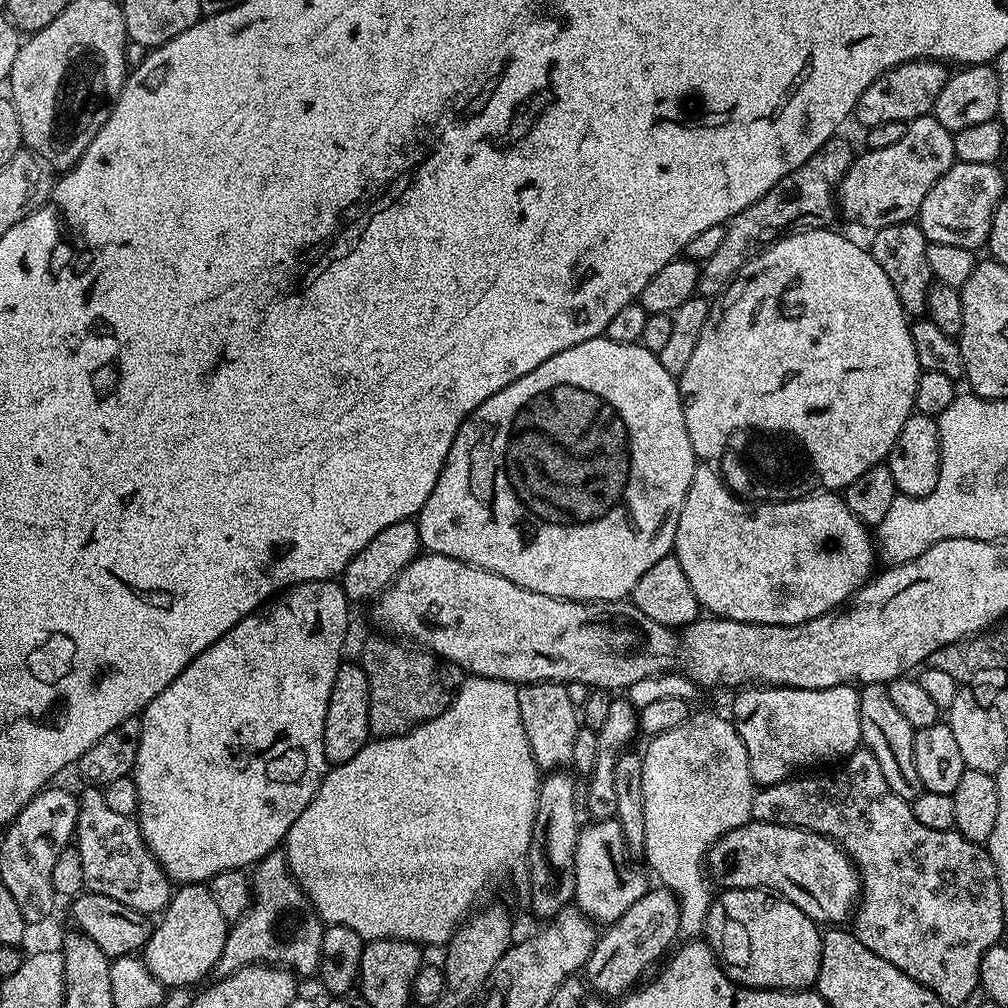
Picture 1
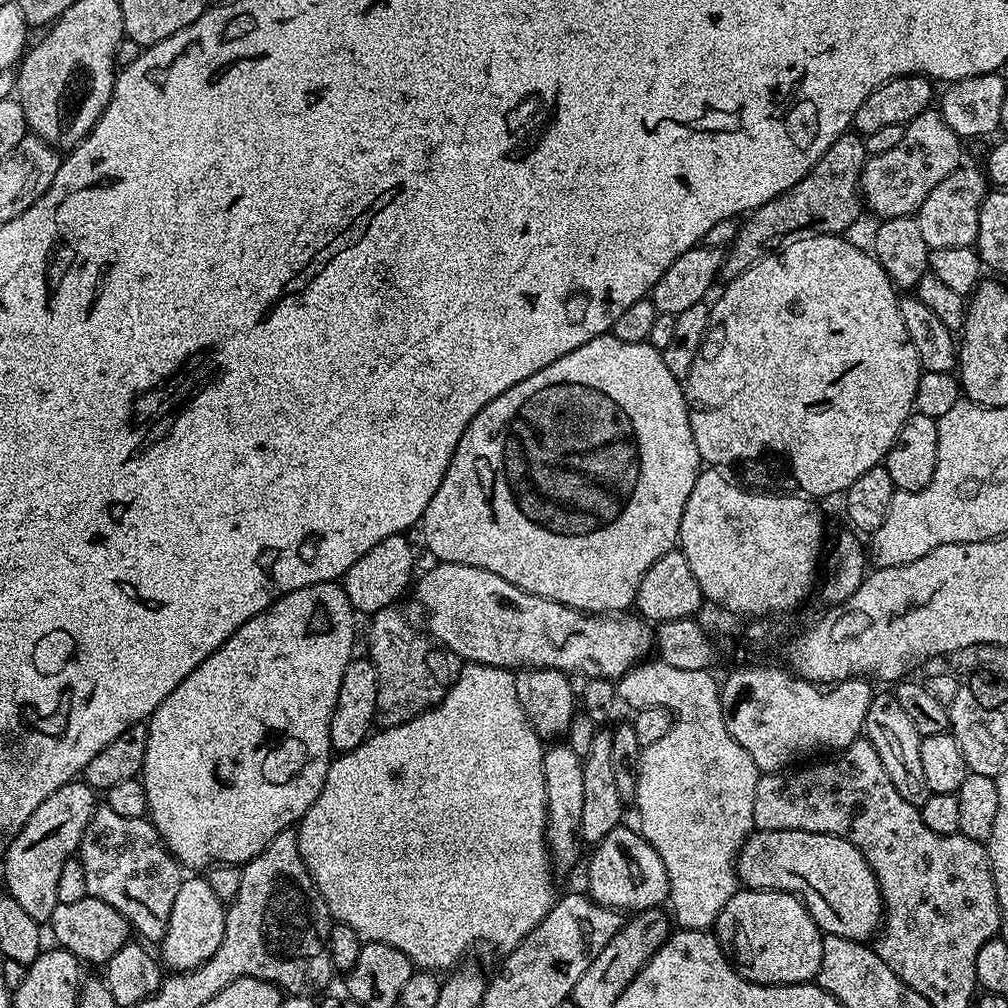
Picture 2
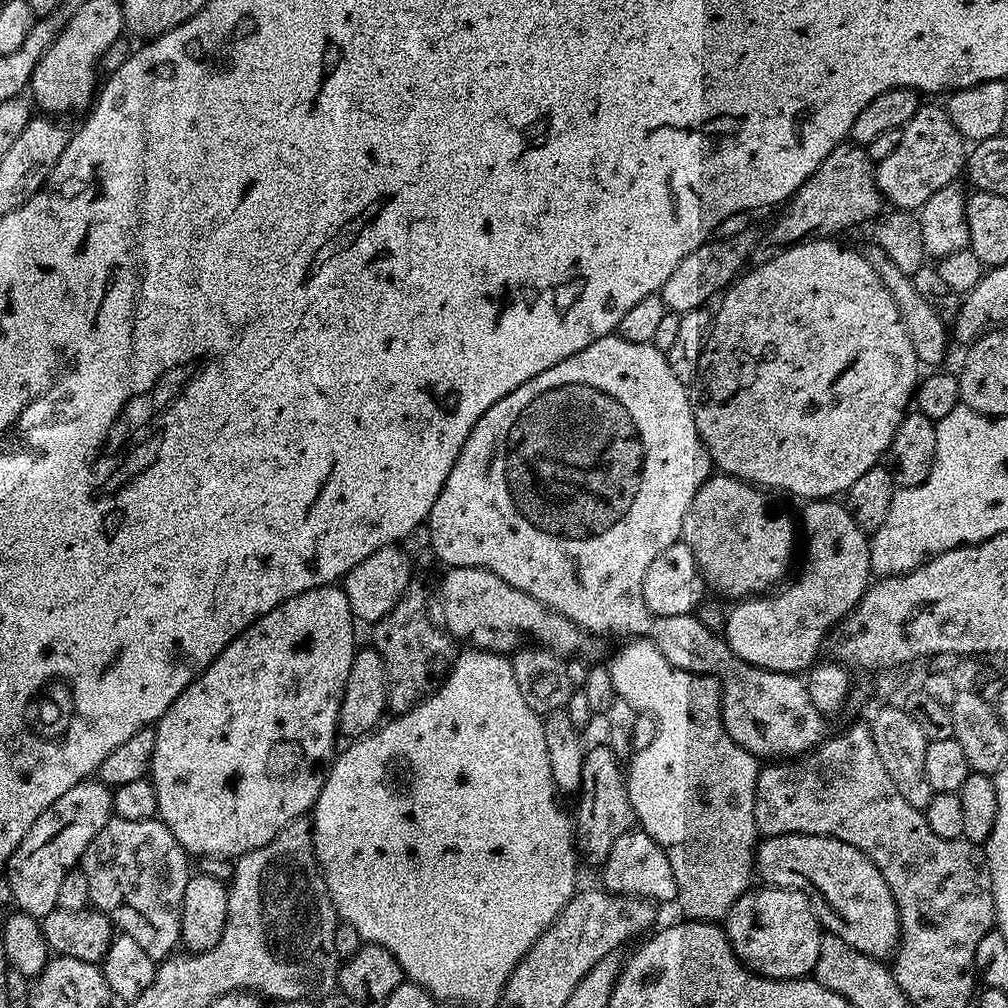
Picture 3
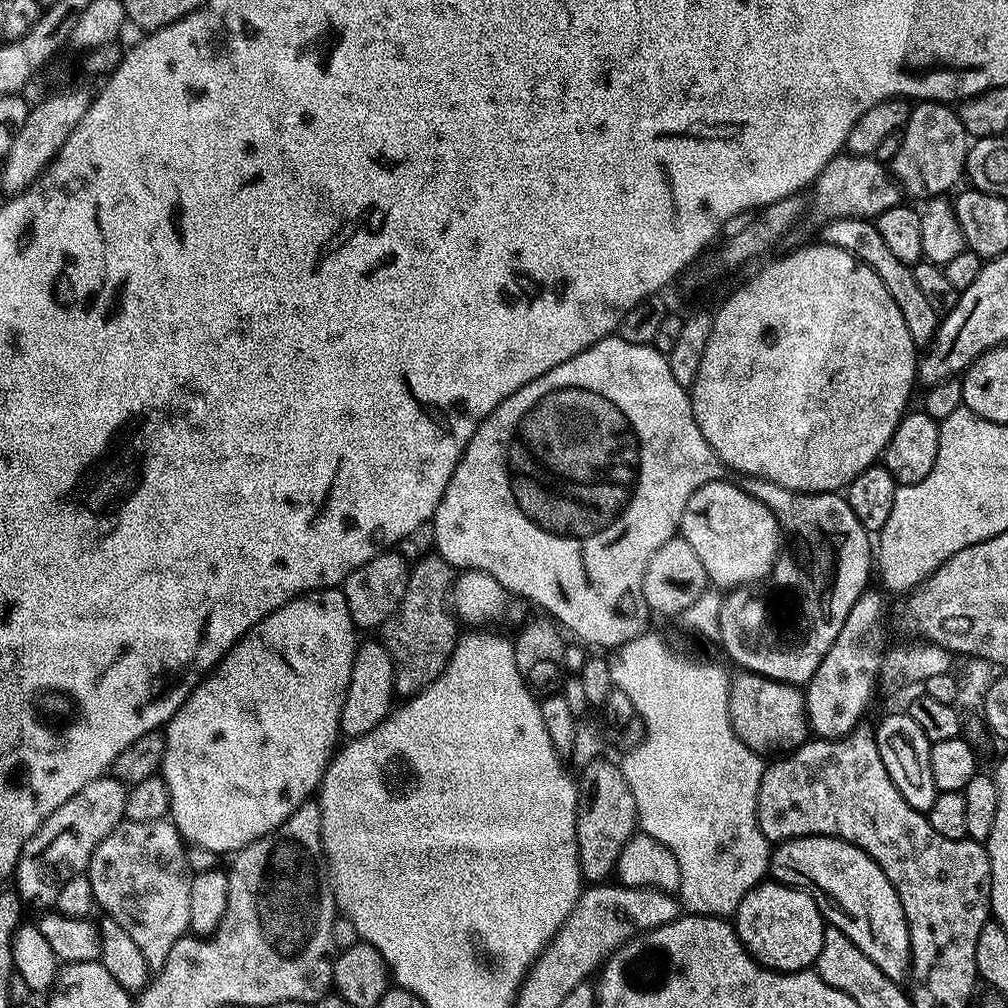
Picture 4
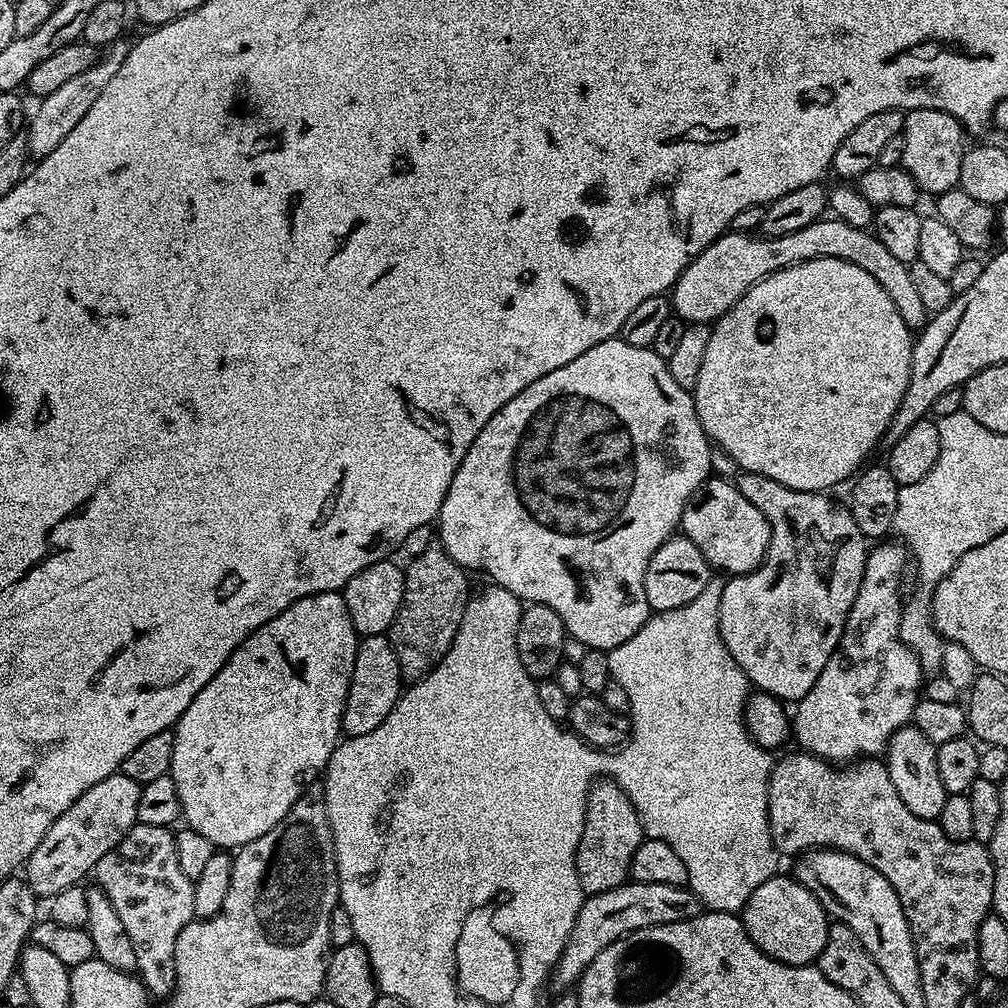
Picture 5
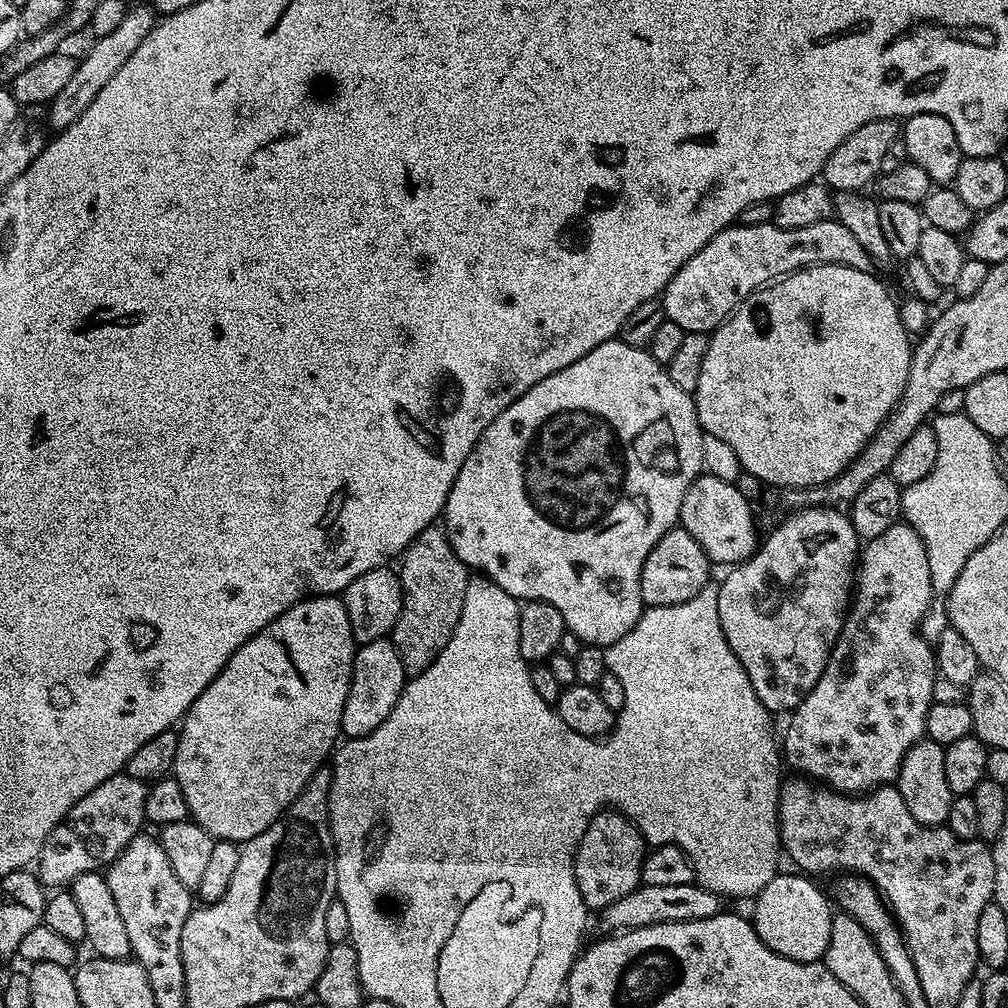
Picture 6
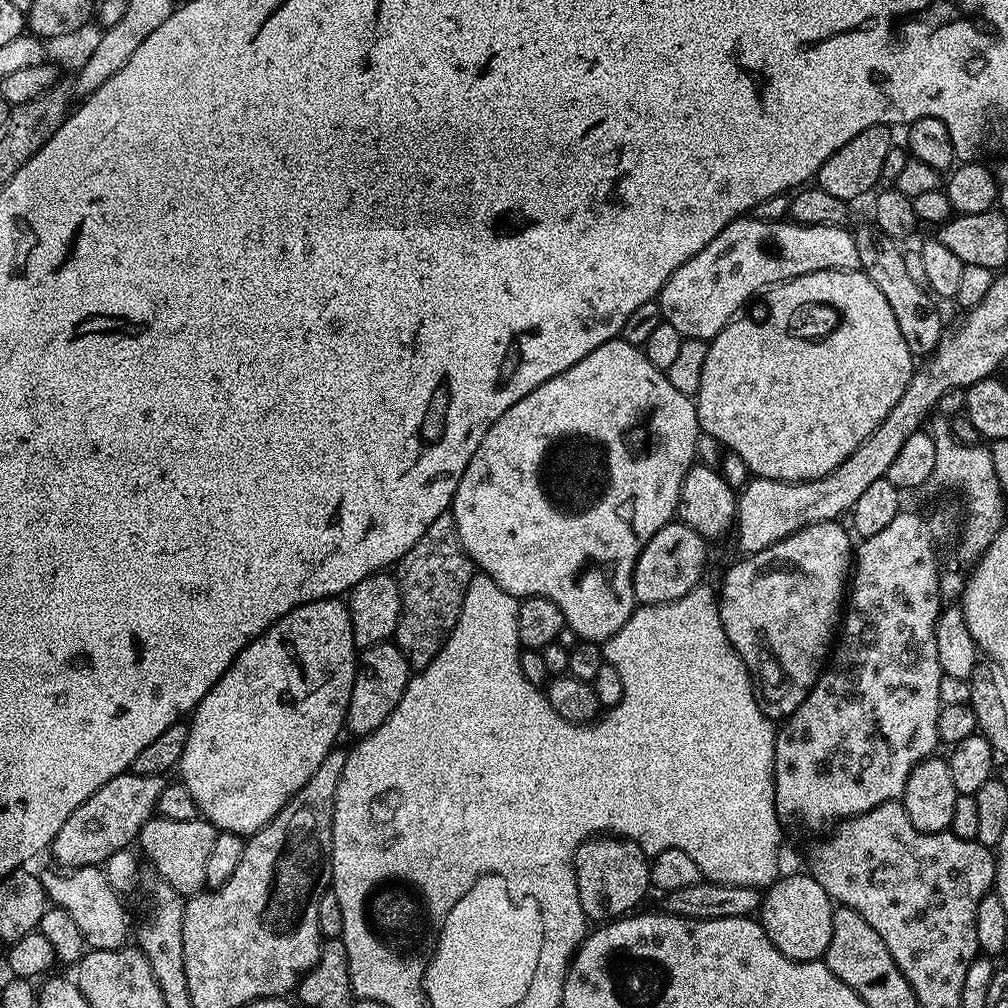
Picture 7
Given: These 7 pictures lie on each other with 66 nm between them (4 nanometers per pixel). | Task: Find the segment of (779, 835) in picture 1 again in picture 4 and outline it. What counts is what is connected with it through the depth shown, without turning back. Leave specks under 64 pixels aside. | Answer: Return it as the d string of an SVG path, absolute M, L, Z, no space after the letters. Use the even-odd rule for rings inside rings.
M799 836L793 840L785 840L783 844L772 848L770 876L775 883L787 884L789 888L801 888L814 898L818 910L824 915L825 925L842 930L886 978L895 984L903 985L912 971L912 947L910 946L910 930L906 922L906 914L902 910L902 902L886 874L882 874L882 866L870 858L858 846L833 836Z

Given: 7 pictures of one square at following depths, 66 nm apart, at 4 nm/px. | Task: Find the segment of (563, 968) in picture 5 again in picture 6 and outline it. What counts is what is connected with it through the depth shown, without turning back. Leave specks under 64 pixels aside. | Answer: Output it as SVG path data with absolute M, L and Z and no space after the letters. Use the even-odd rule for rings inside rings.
M695 882L686 886L650 886L641 883L640 887L626 894L626 898L618 898L618 902L610 902L599 913L600 924L604 930L627 930L654 926L662 922L694 922L698 918L714 918L725 911L725 897L714 894L714 890L706 890Z

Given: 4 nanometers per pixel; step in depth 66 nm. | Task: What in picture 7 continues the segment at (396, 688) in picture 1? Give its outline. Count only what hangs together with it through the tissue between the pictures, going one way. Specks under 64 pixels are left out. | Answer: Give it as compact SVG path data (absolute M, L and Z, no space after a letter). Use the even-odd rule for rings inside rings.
M451 511L438 514L438 518L430 522L426 534L422 534L422 538L418 538L418 542L414 542L414 546L410 546L410 550L395 565L394 575L396 583L400 585L400 617L394 643L398 651L406 658L409 669L419 670L436 657L438 650L442 650L446 638L458 622L462 602L466 598L466 590L472 585L474 565L460 544Z

